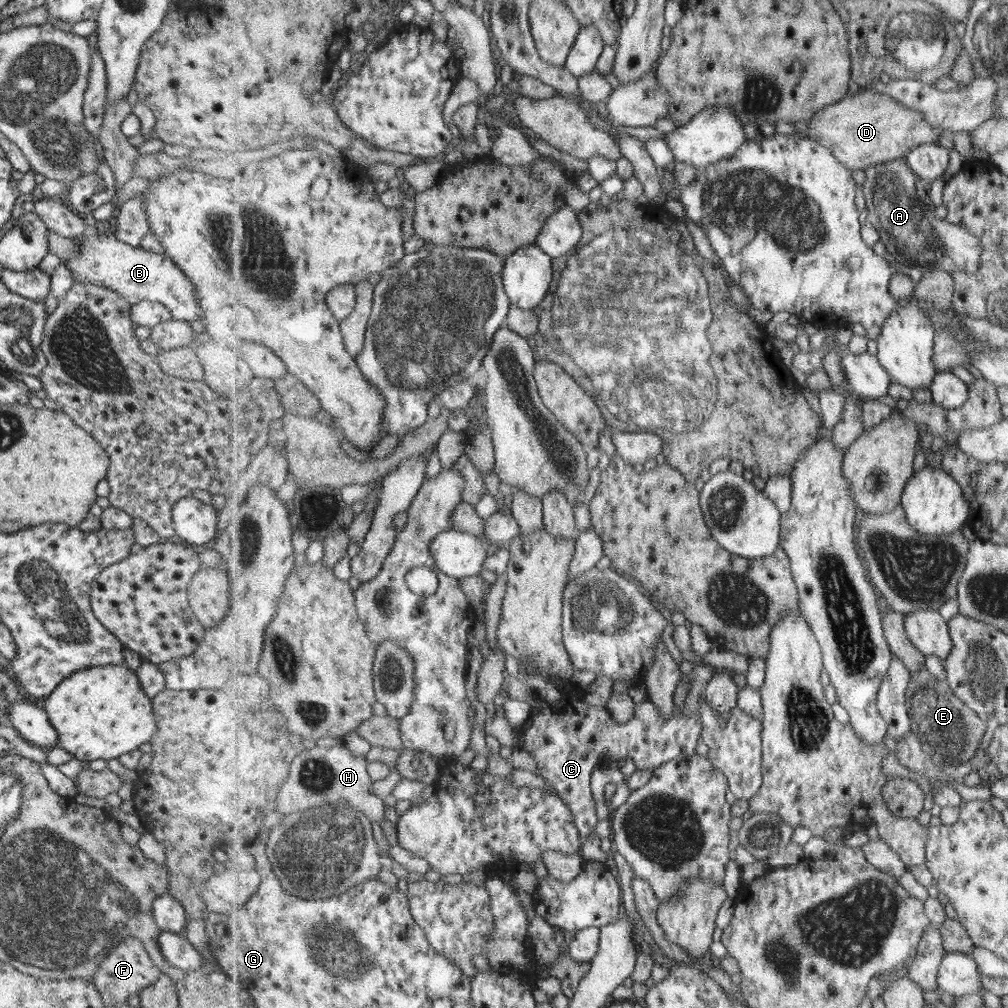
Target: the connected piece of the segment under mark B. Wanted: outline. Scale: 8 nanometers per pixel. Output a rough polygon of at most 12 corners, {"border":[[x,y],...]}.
{"border":[[83,235],[61,259],[76,282],[129,304],[200,320],[188,278],[164,253]]}

